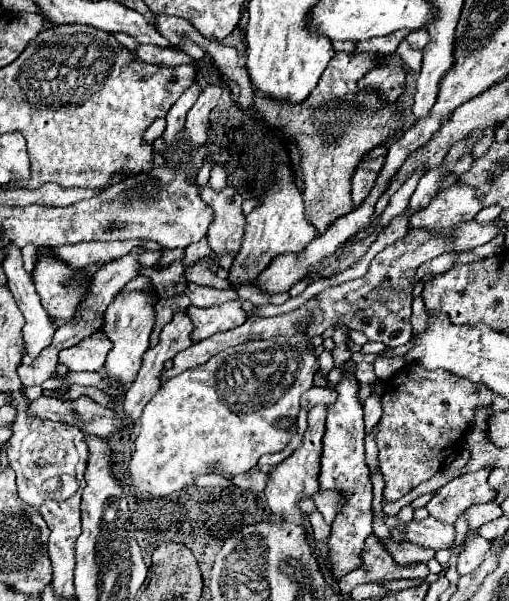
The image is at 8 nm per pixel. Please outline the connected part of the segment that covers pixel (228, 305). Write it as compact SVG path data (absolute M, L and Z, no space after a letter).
M230 300L224 304L214 304L210 308L188 306L188 318L192 318L192 342L200 342L212 334L242 326L246 322L246 312L242 310L238 300Z

